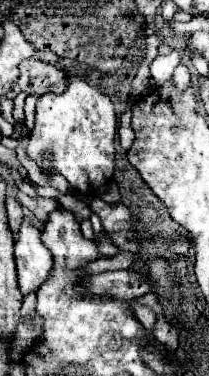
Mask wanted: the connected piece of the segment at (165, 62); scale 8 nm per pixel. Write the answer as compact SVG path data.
M174 48L170 54L166 54L166 56L156 56L156 58L152 60L150 72L152 72L152 78L154 78L156 84L158 84L158 82L164 82L164 80L168 80L168 78L172 76L174 68L176 68L176 66L180 64L180 60L182 60L182 54L184 54L184 48Z

